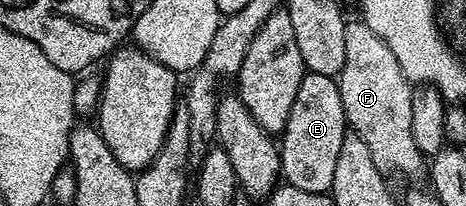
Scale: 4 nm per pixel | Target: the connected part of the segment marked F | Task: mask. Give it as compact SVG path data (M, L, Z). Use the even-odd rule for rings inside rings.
M362 20L348 21L345 28L345 68L337 76L341 104L345 108L348 127L358 133L365 144L369 144L369 152L373 152L373 164L383 171L384 175L415 174L424 169L425 158L419 151L419 142L415 139L415 102L411 99L412 83L407 81L405 72L401 72L401 64L397 64L397 56L389 49L389 44L369 28L369 24Z

